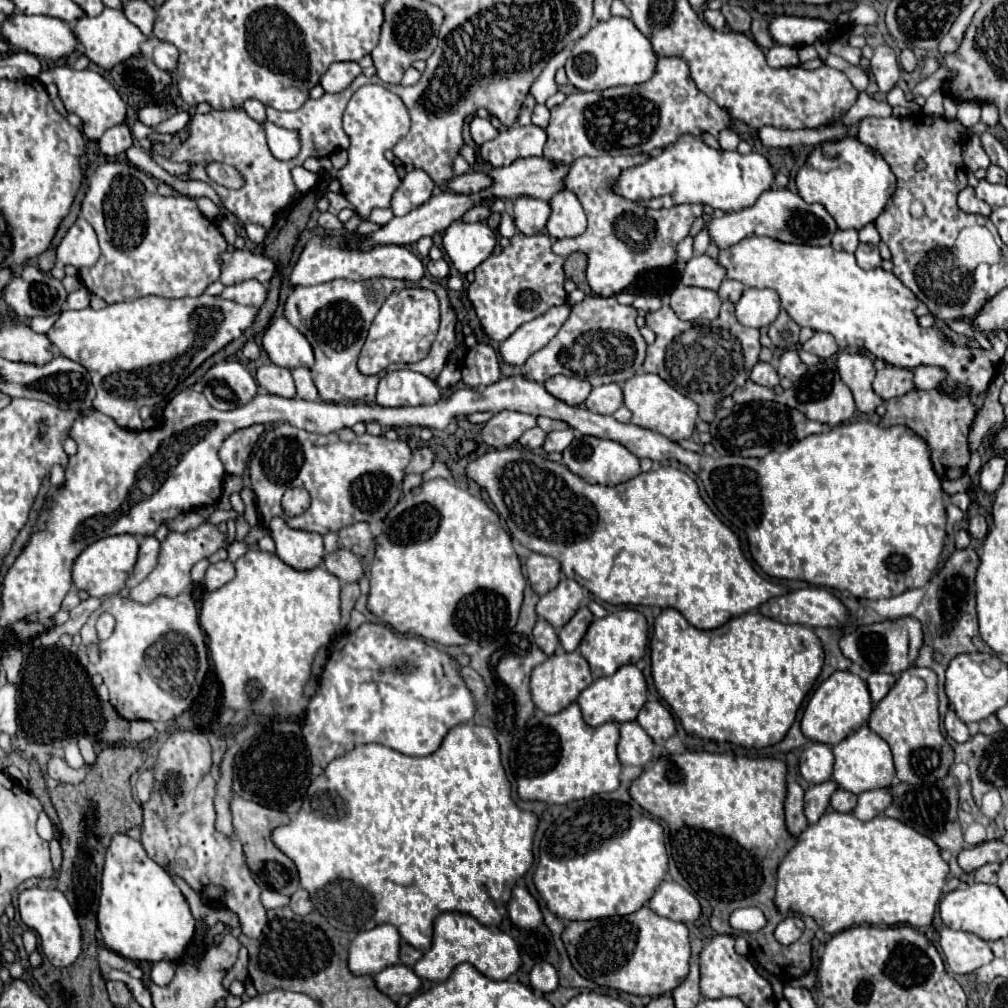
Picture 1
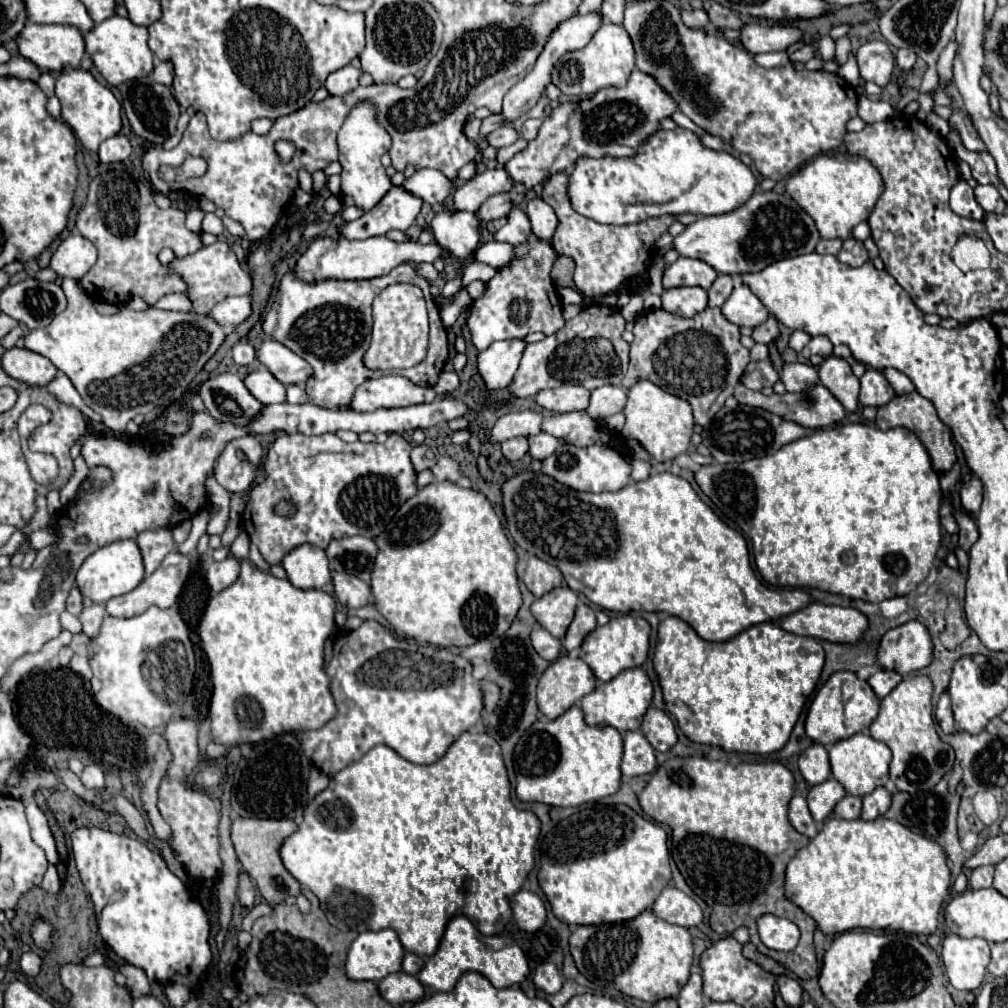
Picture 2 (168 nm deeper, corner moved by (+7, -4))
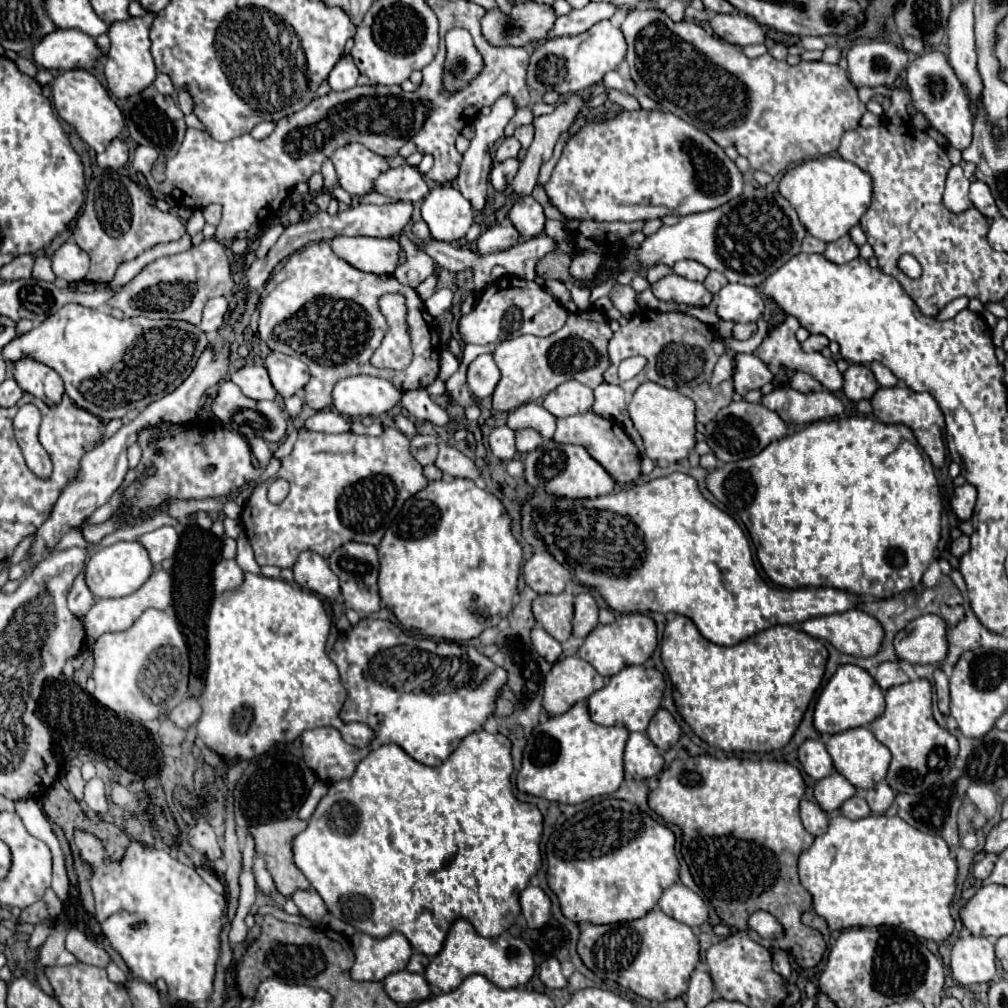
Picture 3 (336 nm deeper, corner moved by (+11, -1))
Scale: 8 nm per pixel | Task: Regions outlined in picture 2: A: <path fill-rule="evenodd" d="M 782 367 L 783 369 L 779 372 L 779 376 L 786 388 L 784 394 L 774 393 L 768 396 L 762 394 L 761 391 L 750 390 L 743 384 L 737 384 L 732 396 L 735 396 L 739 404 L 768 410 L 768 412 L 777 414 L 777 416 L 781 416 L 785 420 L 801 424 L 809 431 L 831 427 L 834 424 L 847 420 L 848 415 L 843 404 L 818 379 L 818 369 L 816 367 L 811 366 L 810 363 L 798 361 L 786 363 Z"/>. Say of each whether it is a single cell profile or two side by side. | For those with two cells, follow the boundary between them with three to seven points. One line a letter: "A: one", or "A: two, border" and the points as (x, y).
A: two, border (819, 380), (811, 387), (803, 390), (786, 391)

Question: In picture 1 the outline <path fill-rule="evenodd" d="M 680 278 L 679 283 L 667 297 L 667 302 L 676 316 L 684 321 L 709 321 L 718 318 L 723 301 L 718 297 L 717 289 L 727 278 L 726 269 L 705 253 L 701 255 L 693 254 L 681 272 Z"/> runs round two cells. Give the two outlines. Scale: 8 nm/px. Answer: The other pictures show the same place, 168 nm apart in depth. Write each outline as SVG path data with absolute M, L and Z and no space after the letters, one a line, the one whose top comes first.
M693 254L681 272L679 283L717 291L720 284L727 278L727 271L714 258L707 254Z
M678 283L667 297L672 311L680 320L715 320L720 313L723 301L715 290Z

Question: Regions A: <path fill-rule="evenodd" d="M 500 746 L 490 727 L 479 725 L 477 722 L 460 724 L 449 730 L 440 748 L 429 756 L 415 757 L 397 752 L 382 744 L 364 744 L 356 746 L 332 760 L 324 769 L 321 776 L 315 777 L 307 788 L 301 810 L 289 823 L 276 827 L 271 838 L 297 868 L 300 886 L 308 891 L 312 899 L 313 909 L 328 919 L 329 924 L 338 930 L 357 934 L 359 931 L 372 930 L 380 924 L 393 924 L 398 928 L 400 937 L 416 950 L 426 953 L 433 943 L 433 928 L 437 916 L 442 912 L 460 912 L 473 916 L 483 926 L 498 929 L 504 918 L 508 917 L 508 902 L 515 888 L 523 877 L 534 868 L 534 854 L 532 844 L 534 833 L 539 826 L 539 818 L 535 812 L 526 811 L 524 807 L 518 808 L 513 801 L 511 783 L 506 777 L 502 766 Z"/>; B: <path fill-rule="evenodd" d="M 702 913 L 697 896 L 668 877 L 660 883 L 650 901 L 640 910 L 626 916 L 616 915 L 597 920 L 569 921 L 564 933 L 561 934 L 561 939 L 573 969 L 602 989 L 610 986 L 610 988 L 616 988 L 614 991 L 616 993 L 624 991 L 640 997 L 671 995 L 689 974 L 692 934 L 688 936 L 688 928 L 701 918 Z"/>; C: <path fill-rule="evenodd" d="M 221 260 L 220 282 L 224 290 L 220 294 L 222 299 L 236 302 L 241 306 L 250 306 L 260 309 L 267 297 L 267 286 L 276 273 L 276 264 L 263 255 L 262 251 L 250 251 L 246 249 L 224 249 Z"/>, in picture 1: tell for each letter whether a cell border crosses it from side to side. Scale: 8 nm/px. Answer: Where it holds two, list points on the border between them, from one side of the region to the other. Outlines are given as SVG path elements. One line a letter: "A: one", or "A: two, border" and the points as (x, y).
A: one
B: two, border (647, 904), (659, 915), (683, 921), (688, 925)
C: two, border (225, 287), (251, 278), (257, 279), (266, 287)

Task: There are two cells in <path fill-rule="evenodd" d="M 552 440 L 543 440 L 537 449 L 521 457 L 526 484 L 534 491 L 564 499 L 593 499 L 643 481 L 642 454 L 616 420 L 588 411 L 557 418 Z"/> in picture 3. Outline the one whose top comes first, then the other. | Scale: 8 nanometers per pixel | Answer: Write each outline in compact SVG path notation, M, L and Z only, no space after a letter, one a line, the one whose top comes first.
M591 410L587 413L557 418L556 422L557 429L552 440L559 445L582 445L589 452L590 457L593 457L609 473L609 476L613 477L619 489L630 488L637 482L643 481L642 454L616 420L603 418Z
M543 440L537 449L521 457L526 484L534 491L550 493L564 499L593 499L617 491L613 477L599 465L582 445L562 444Z

